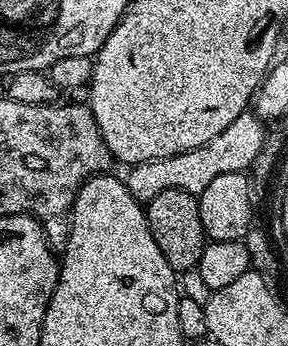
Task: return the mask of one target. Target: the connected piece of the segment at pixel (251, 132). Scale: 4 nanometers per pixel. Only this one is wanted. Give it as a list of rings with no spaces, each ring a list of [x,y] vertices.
[[[244,112],[229,124],[209,144],[201,144],[201,148],[193,148],[189,152],[181,152],[177,156],[165,156],[148,162],[136,162],[125,174],[125,181],[129,192],[138,202],[151,202],[153,196],[165,192],[165,188],[181,188],[185,192],[198,196],[205,192],[205,187],[217,176],[225,176],[225,172],[238,174],[250,171],[250,166],[259,158],[263,150],[263,141],[267,134],[263,131],[264,119],[254,112]]]

